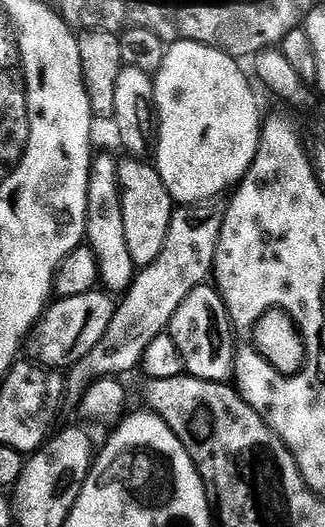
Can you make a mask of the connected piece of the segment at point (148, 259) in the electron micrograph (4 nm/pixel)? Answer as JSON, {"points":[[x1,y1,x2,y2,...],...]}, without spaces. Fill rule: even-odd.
{"points":[[143,158,127,159,131,160,120,159,117,164,121,222,125,224,127,259,142,270,157,262,163,252,166,234,171,228,173,201,155,166,147,165]]}

